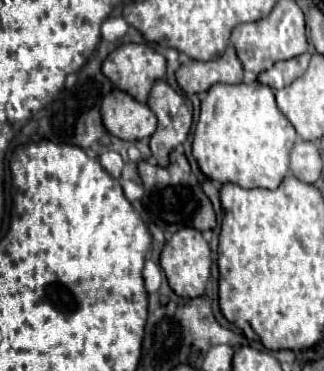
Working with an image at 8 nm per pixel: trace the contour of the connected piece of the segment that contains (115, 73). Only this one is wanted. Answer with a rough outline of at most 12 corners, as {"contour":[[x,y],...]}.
{"contour":[[121,44],[103,62],[119,90],[147,102],[165,58]]}

